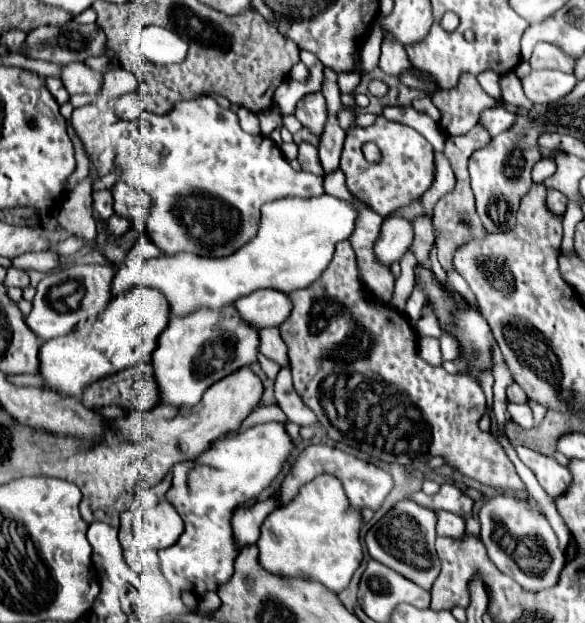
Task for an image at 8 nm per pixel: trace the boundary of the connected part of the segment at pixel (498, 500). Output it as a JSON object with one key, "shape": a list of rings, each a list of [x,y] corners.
{"shape":[[[496,494],[488,498],[478,510],[480,520],[480,540],[488,550],[488,558],[494,566],[514,578],[524,590],[546,590],[552,588],[566,564],[566,556],[558,546],[558,538],[548,524],[546,516],[526,504],[522,498],[508,494]]]}

